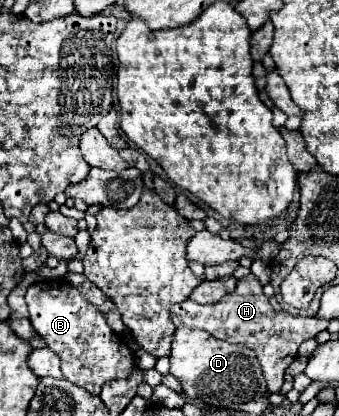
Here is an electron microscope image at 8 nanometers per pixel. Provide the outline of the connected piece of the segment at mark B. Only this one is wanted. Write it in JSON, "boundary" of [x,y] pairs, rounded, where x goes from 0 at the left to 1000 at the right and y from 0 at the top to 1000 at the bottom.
{"boundary":[[[198,673],[91,683],[80,697],[80,736],[97,788],[139,822],[139,837],[156,837],[156,846],[174,851],[180,889],[204,918],[251,933],[263,947],[292,952],[310,918],[381,909],[392,894],[392,841],[351,803],[316,784],[298,745],[257,726],[245,707]]]}

